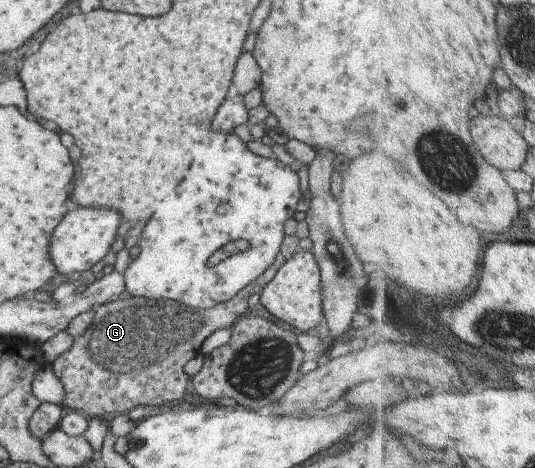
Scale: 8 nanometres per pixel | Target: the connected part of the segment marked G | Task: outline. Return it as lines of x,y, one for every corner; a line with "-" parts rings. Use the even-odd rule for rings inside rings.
286,235
281,242
272,265
268,265
256,279
252,279
249,285
242,287
233,299
214,305
212,308
190,309
182,303
174,301
154,301
152,299
141,300
140,297
121,295
110,303
100,305
94,309
91,325
78,337
74,338
70,348
56,357
51,364
51,371
62,385
64,391
64,407
70,411
82,413
87,418
101,415
112,415
112,413
128,413
137,405
162,406
171,403
173,400
184,398
187,383
189,381
185,364
196,355
201,349
201,343
214,333
217,329
232,328
239,317
247,314
248,297
258,293
268,284
268,281
276,274
276,271
287,259
296,253
300,248
299,239
296,235

